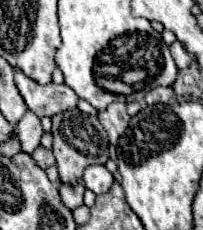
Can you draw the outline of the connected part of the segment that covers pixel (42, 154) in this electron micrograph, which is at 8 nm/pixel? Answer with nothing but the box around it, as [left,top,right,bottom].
[34,147,56,169]

